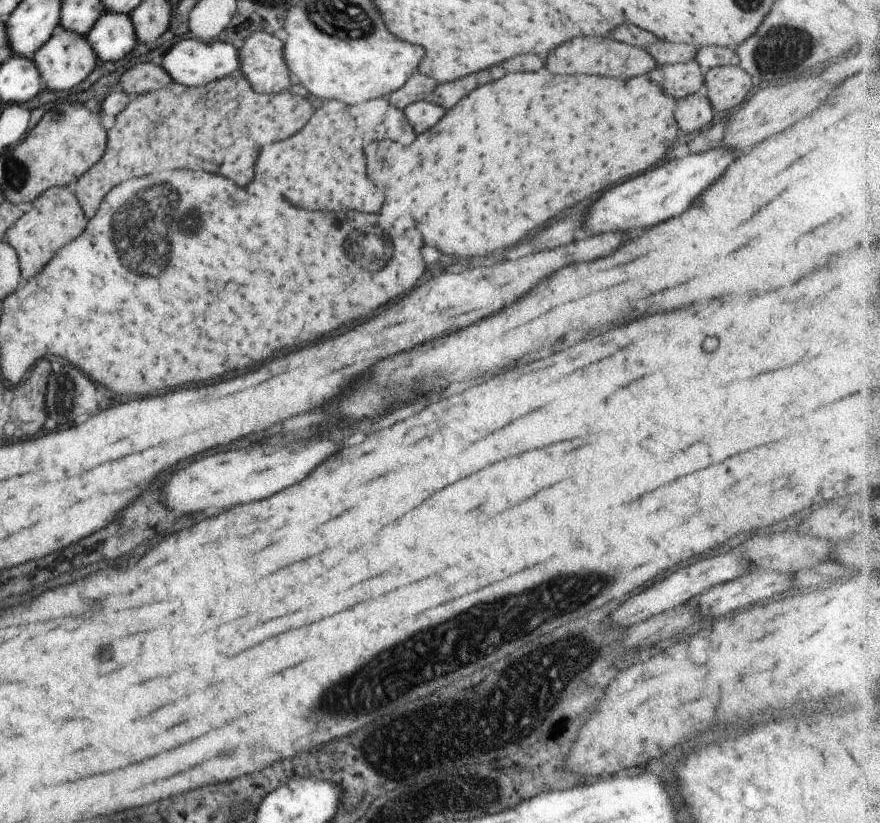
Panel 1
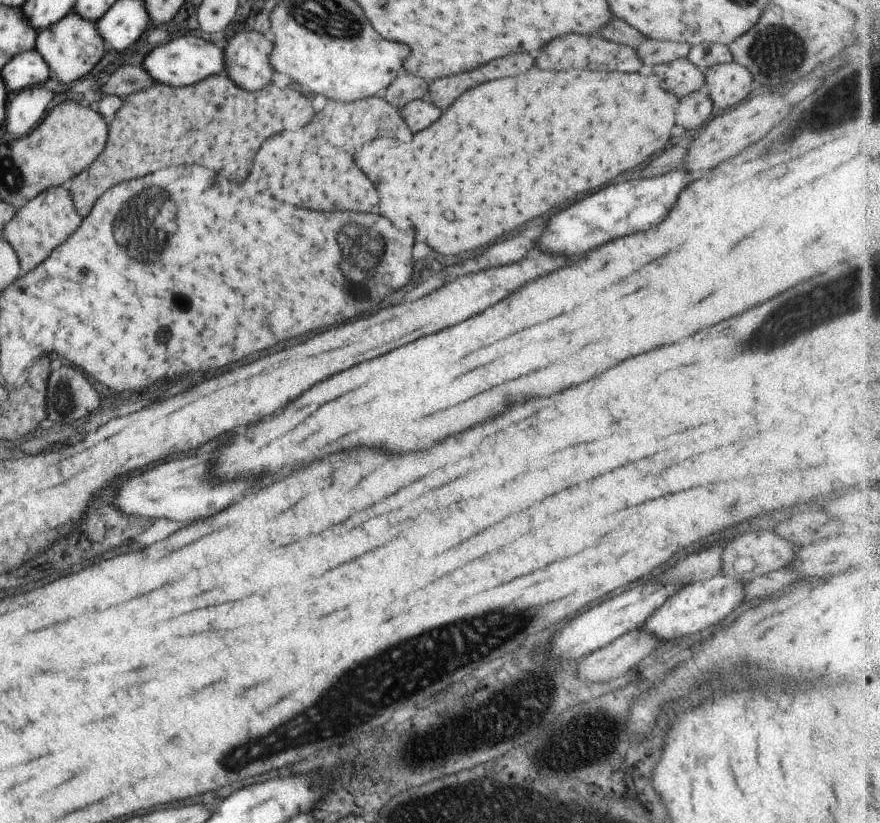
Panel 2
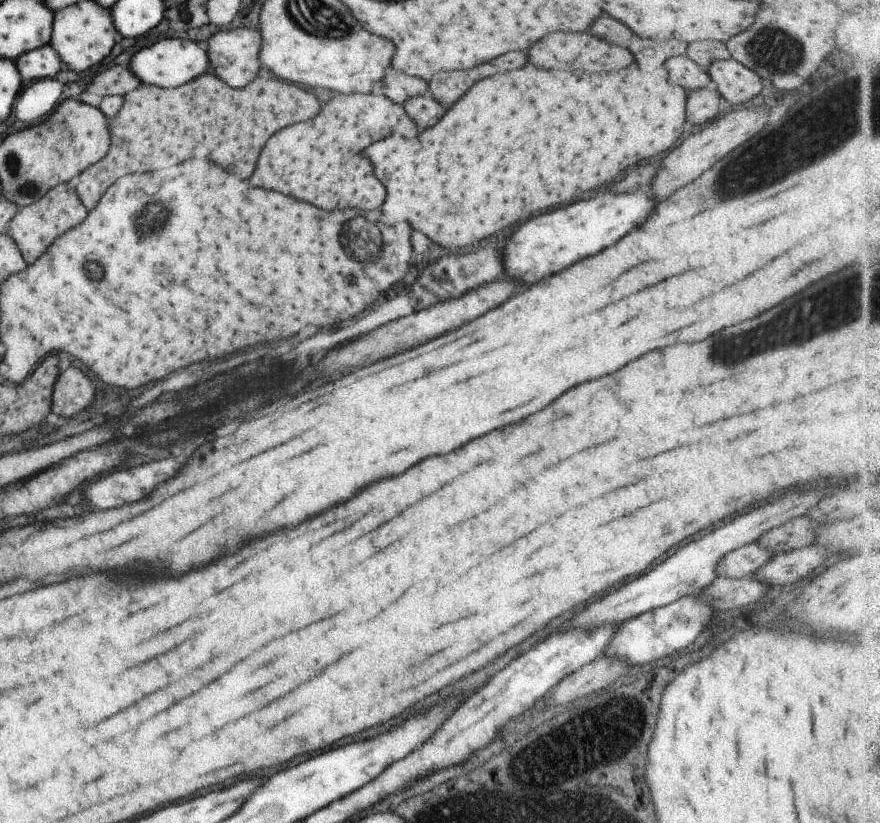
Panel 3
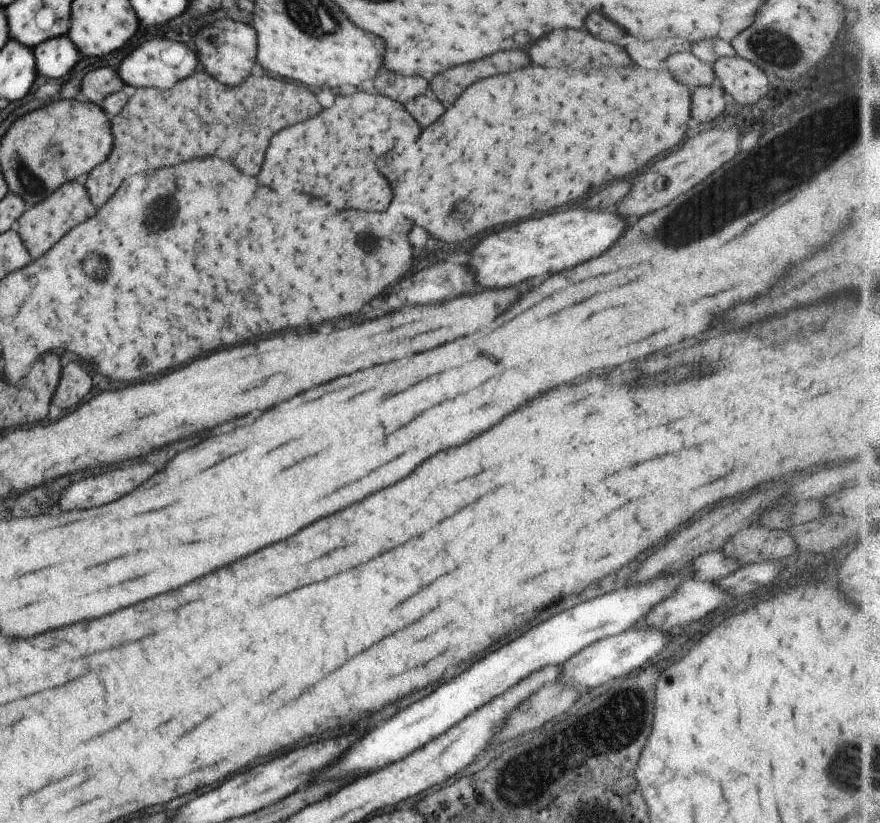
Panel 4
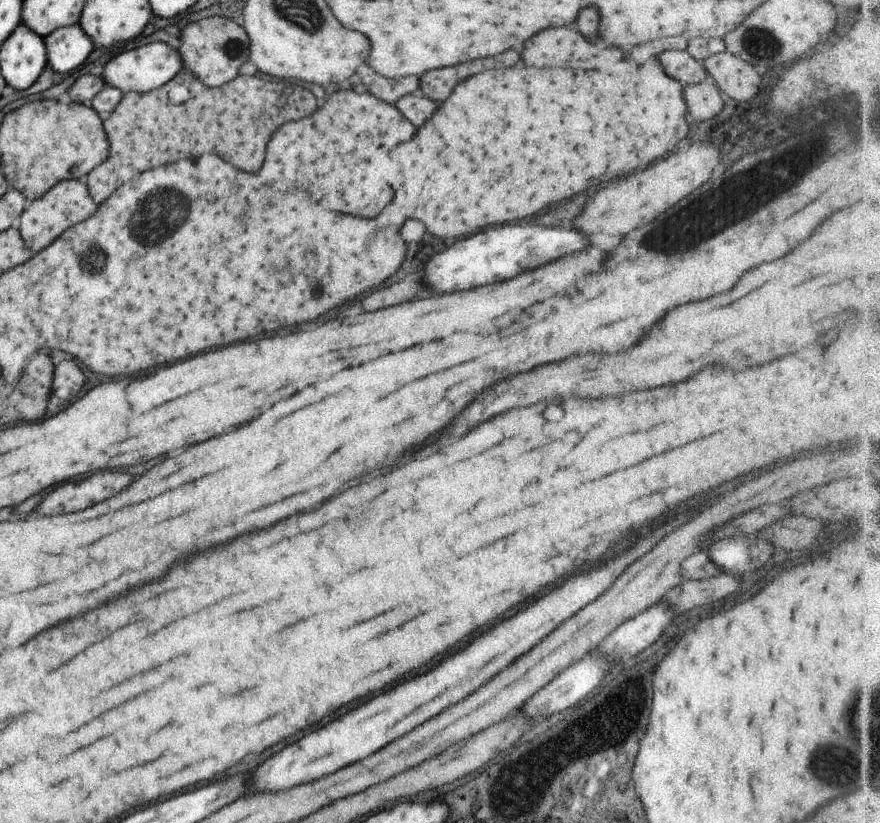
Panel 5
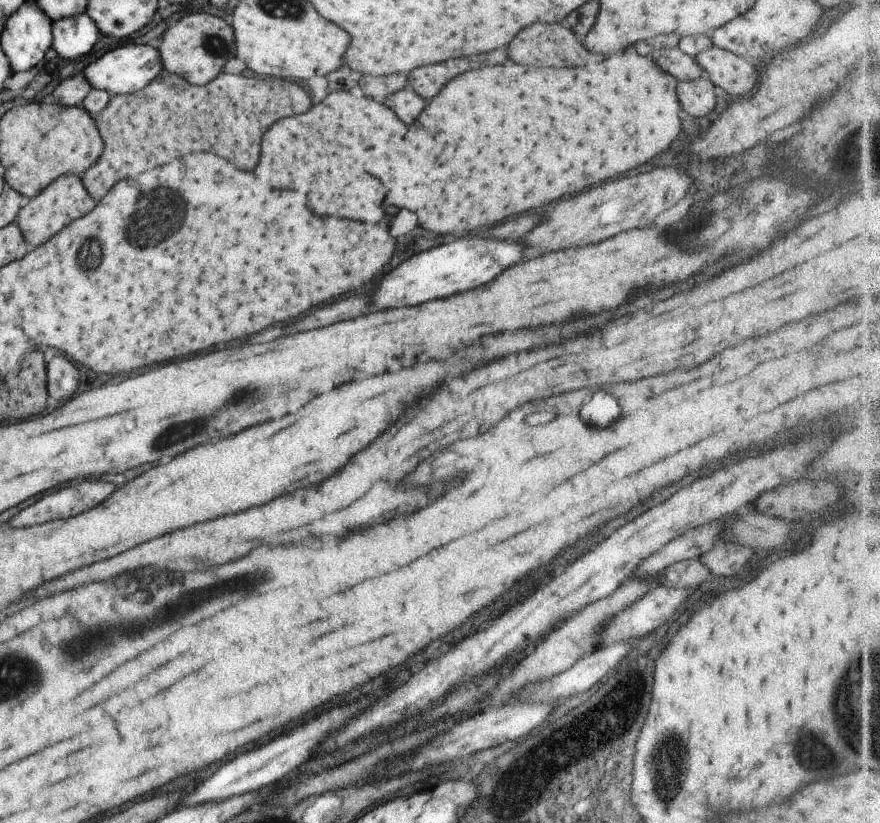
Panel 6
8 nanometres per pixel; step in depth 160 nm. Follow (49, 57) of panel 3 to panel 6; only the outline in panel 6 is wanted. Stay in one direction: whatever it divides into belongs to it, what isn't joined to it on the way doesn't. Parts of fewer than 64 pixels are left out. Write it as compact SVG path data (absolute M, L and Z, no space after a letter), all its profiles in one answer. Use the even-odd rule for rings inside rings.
M86 13L55 20L51 26L52 48L67 61L86 56L98 42L101 32Z

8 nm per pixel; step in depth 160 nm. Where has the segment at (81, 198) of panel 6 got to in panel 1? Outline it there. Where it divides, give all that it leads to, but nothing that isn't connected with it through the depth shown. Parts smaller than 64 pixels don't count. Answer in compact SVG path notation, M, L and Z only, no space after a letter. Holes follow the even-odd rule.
M52 187L45 190L32 202L30 211L7 228L5 240L18 255L19 267L24 280L36 276L66 243L80 236L87 227L89 219L83 213L72 187Z

